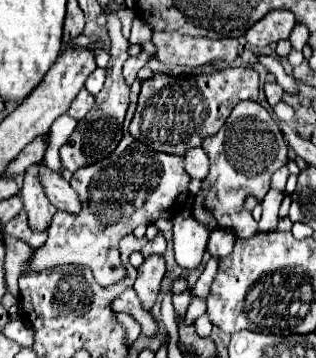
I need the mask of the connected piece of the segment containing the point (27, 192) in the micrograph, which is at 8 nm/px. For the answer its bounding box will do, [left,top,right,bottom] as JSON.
[21,164,57,230]

